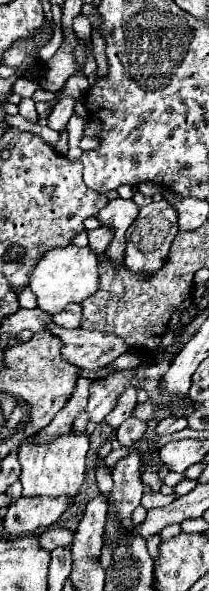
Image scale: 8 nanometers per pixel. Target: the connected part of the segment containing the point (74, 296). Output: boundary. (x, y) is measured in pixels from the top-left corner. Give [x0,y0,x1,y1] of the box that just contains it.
[29,245,99,313]

